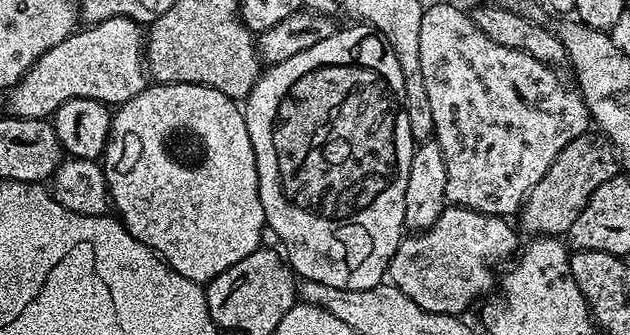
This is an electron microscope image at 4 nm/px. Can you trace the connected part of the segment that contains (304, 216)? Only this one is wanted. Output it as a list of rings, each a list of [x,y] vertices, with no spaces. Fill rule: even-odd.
[[[366,24],[351,25],[355,26],[347,26],[344,30],[343,27],[336,29],[334,34],[321,40],[321,44],[313,44],[313,48],[297,52],[297,56],[289,56],[289,60],[268,65],[253,84],[242,112],[255,153],[266,229],[270,233],[272,230],[283,241],[282,249],[291,269],[300,279],[309,282],[329,284],[329,288],[360,290],[380,285],[388,277],[393,252],[397,252],[399,243],[405,237],[405,184],[409,184],[409,164],[413,160],[417,143],[409,132],[409,115],[405,112],[405,80],[401,76],[401,64],[393,48],[378,30],[373,30]]]

